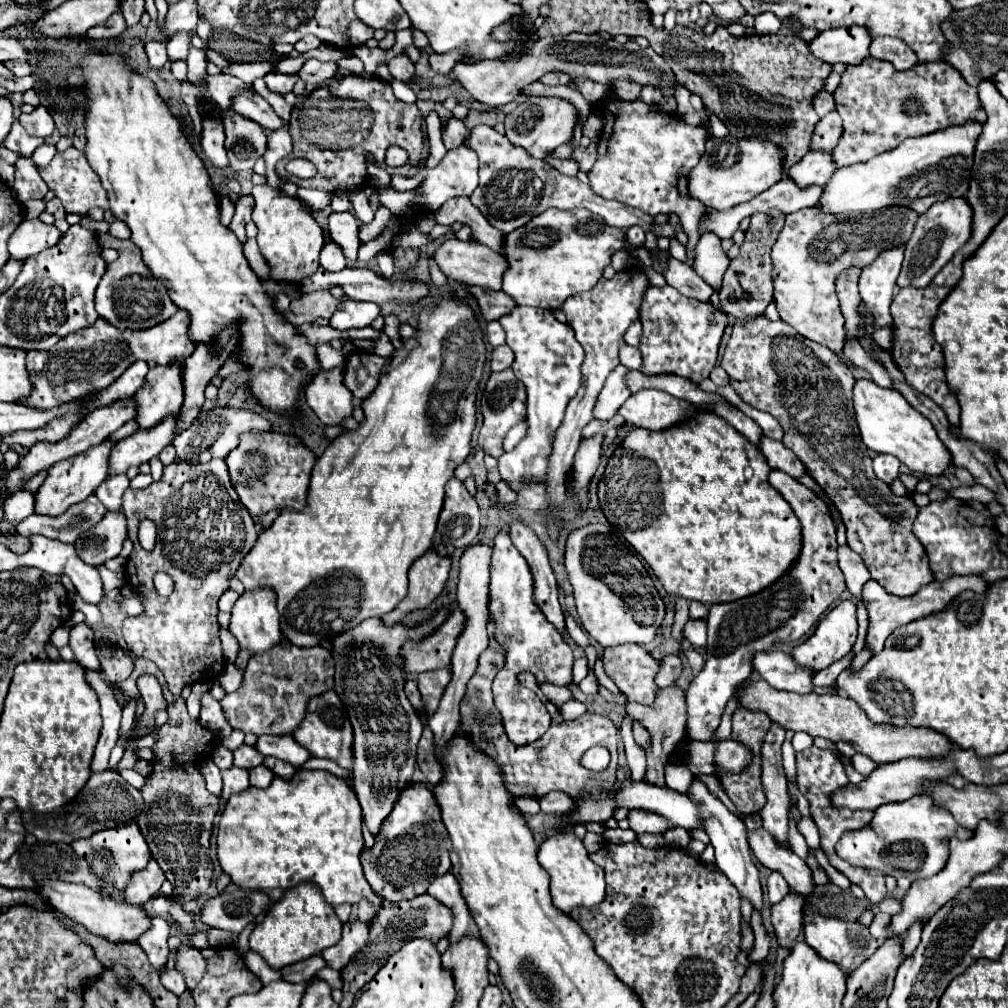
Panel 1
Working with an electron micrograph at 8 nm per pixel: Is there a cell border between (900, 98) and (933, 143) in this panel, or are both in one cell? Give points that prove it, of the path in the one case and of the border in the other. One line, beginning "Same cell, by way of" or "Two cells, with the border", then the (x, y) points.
Two cells, with the border (875, 156), (897, 148), (908, 138), (927, 136), (952, 126), (963, 126), (969, 121), (979, 122), (983, 125)

